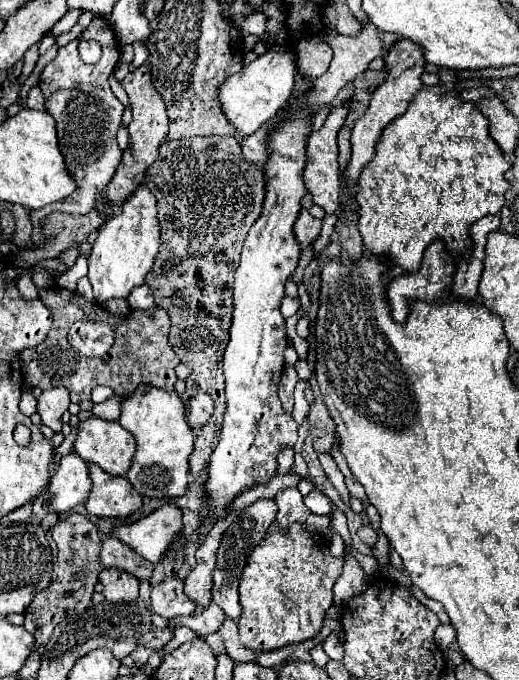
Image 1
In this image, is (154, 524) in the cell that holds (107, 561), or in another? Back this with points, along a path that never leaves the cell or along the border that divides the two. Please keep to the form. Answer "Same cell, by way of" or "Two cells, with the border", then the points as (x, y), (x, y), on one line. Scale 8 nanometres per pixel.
Two cells, with the border (113, 535), (123, 541), (123, 543), (126, 543), (126, 546), (131, 547), (141, 557), (154, 564)

